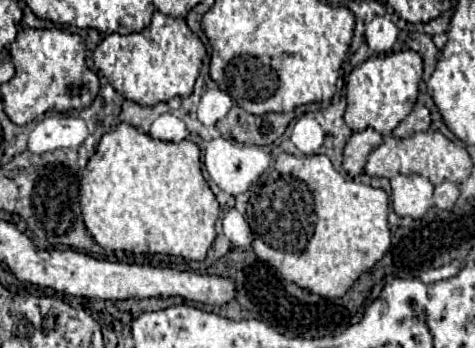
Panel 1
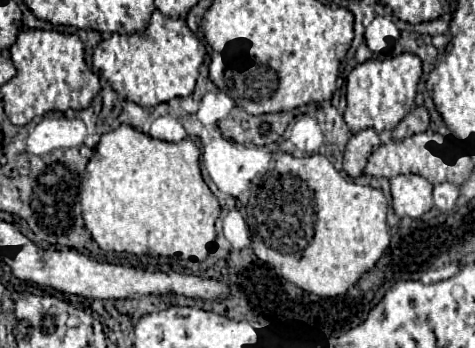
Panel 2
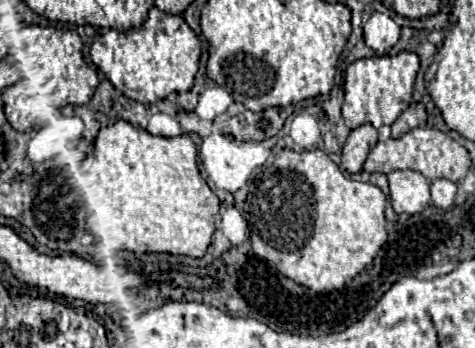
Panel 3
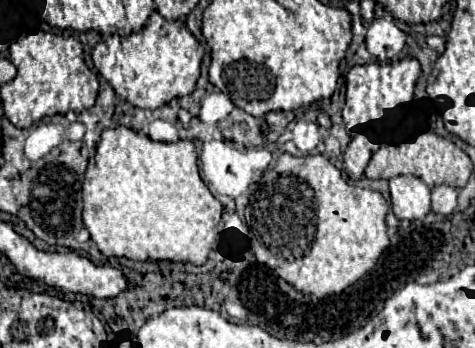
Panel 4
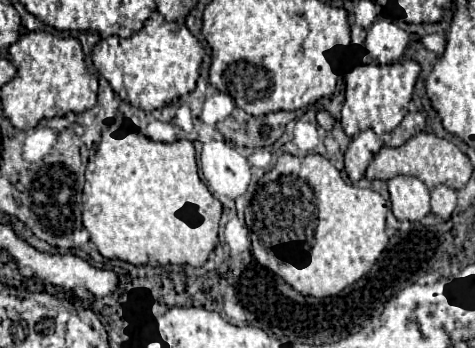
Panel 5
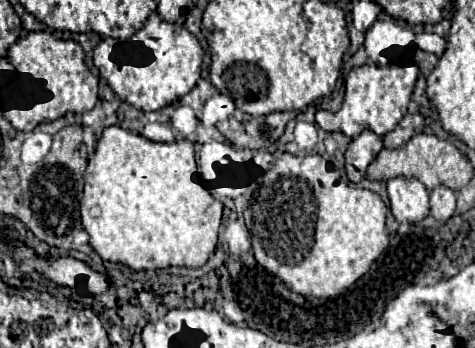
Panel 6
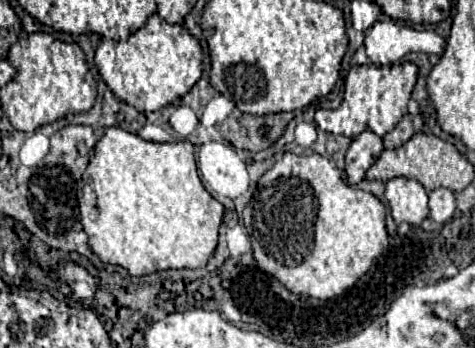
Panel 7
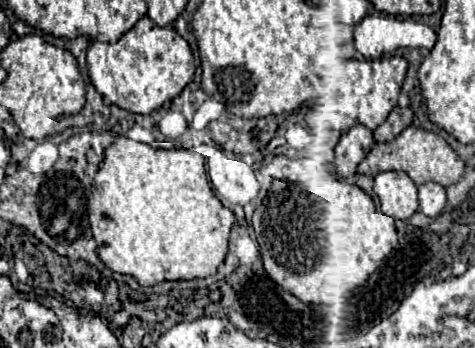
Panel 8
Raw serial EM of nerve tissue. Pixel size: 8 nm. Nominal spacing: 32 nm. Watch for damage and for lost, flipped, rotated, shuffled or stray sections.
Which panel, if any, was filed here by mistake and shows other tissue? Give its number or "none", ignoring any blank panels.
none

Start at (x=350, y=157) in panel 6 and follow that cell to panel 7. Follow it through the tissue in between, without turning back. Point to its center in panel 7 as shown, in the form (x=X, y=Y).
(x=365, y=151)

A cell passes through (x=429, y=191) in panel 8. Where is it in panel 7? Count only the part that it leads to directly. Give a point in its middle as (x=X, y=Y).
(x=442, y=204)

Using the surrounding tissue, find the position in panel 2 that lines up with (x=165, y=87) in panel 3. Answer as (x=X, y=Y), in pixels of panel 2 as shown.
(x=167, y=92)

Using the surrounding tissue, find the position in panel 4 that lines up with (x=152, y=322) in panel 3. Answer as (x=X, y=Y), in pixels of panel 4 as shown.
(x=154, y=327)

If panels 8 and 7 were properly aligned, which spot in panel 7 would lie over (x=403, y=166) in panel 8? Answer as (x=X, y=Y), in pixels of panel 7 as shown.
(x=413, y=173)

